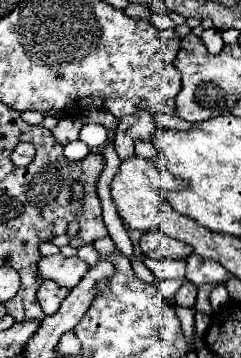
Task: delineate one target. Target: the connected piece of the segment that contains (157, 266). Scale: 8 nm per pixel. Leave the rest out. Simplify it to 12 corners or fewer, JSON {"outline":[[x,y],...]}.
{"outline":[[150,260],[156,282],[164,278],[184,280],[186,260]]}

